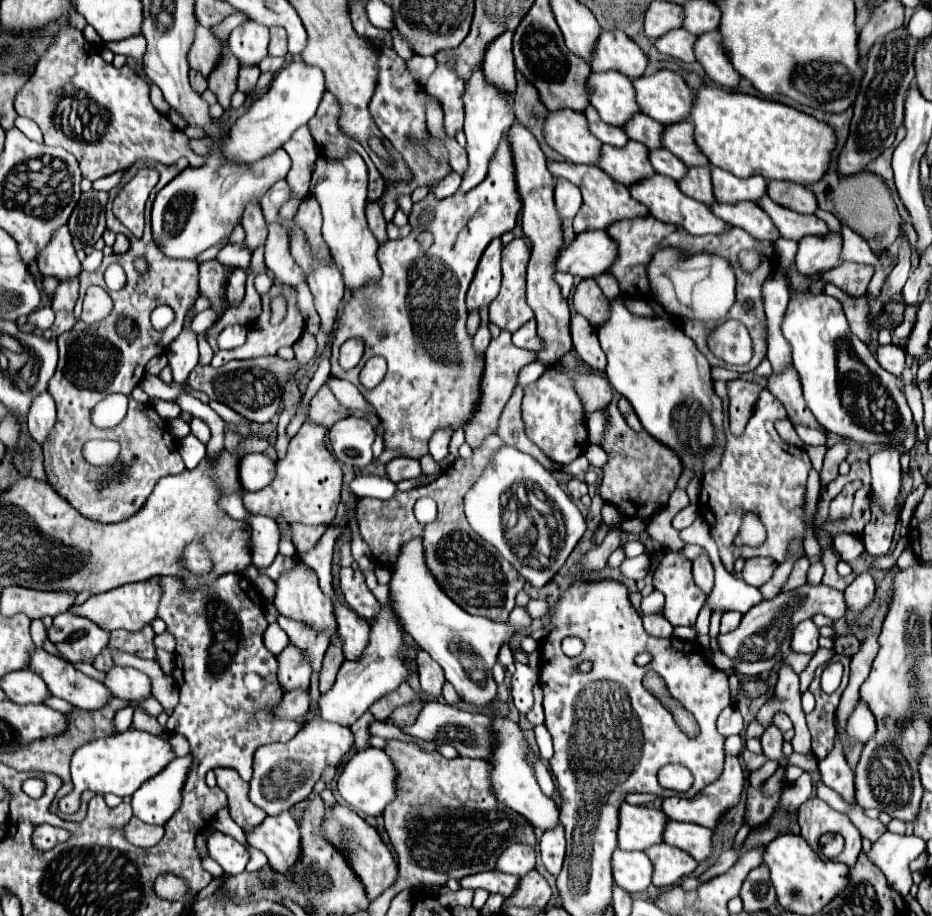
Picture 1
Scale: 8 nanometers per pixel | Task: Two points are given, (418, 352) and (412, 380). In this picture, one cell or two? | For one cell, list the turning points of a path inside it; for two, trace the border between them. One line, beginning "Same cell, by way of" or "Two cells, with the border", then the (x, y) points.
Same cell, by way of (417, 366)

